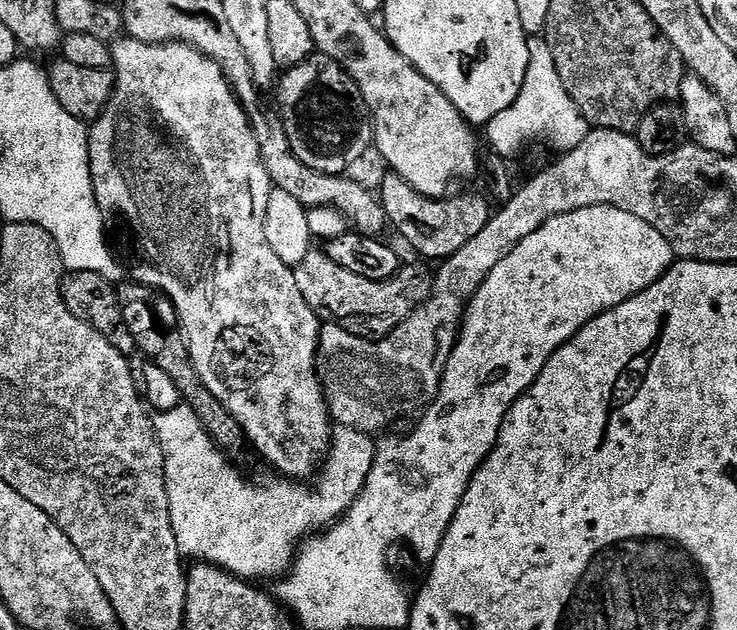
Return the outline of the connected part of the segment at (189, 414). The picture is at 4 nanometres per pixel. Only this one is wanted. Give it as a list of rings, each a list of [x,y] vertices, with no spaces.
[[[190,406],[171,408],[169,412],[157,415],[154,427],[156,438],[160,441],[160,452],[164,455],[164,485],[170,502],[170,526],[174,530],[181,557],[192,562],[212,564],[245,582],[275,581],[283,577],[291,569],[298,545],[305,537],[335,524],[347,514],[348,507],[364,489],[366,478],[370,476],[370,466],[376,457],[376,444],[371,435],[353,428],[337,427],[331,433],[328,454],[315,481],[316,488],[307,488],[307,483],[281,478],[276,474],[255,484],[247,480],[232,465],[235,463],[230,462],[229,457],[216,447],[212,436]]]

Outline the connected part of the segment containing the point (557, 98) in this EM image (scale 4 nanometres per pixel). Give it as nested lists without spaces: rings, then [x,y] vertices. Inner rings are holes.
[[[543,38],[529,39],[528,50],[530,66],[518,98],[510,107],[502,110],[502,114],[490,118],[486,126],[488,144],[500,158],[518,155],[535,140],[545,140],[550,147],[557,148],[557,153],[563,154],[577,148],[590,131],[590,125],[582,118],[578,106],[574,106],[570,94],[566,94],[562,78],[558,78],[558,66],[554,66],[554,54],[550,54],[548,43]]]

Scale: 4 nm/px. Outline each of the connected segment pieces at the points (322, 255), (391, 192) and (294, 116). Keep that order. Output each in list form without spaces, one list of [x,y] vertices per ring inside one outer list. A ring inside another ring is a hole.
[[[324,250],[308,252],[306,258],[295,265],[294,271],[302,298],[306,298],[310,310],[314,310],[321,321],[337,324],[355,336],[365,338],[387,336],[432,294],[433,277],[420,268],[404,266],[388,280],[370,280],[350,274],[350,270],[342,270],[342,266],[330,262]]]
[[[388,174],[380,184],[378,191],[380,205],[384,208],[384,218],[389,225],[396,227],[396,232],[417,252],[428,260],[443,262],[448,257],[458,254],[470,238],[475,238],[486,226],[490,215],[480,200],[471,200],[468,196],[449,195],[447,198],[431,200],[414,191],[402,177]]]
[[[313,54],[309,60],[298,66],[287,69],[279,77],[278,89],[280,88],[280,117],[288,145],[292,156],[302,162],[312,172],[321,172],[327,176],[343,176],[352,168],[364,155],[368,148],[373,147],[372,139],[372,118],[368,115],[368,107],[360,97],[360,91],[356,83],[349,78],[344,68],[330,59],[329,56]]]

